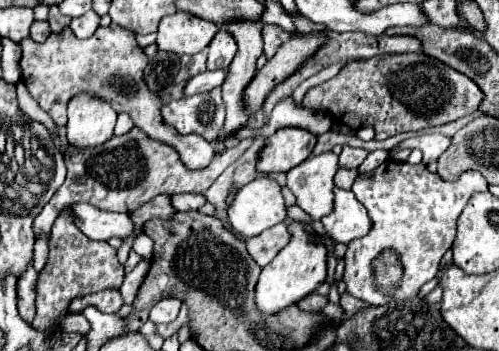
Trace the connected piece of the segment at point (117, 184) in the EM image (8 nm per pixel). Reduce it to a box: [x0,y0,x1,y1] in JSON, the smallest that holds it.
[34,127,254,233]

